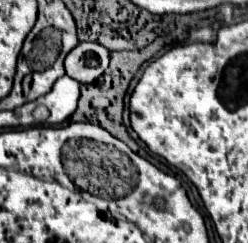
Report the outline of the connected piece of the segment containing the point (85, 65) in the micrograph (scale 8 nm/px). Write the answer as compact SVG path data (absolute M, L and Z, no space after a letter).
M96 41L78 43L64 61L66 75L80 83L94 83L110 67L110 51Z

